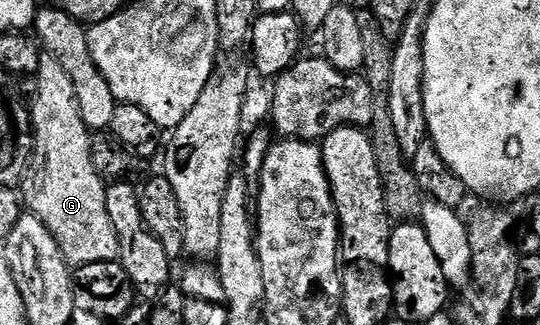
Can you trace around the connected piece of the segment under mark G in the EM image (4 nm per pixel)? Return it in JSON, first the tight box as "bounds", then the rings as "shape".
{"bounds":[19,52,119,267],"shape":[[[42,52],[39,59],[39,71],[35,75],[37,90],[31,101],[33,118],[33,153],[29,156],[29,165],[25,176],[21,178],[19,192],[28,212],[34,213],[51,231],[55,243],[59,243],[59,251],[63,259],[71,267],[87,263],[107,263],[119,258],[119,239],[115,235],[115,227],[111,224],[111,215],[107,215],[107,188],[97,168],[91,163],[91,131],[83,123],[83,115],[79,115],[79,103],[75,99],[75,87],[67,76],[67,71],[50,53]]]}

